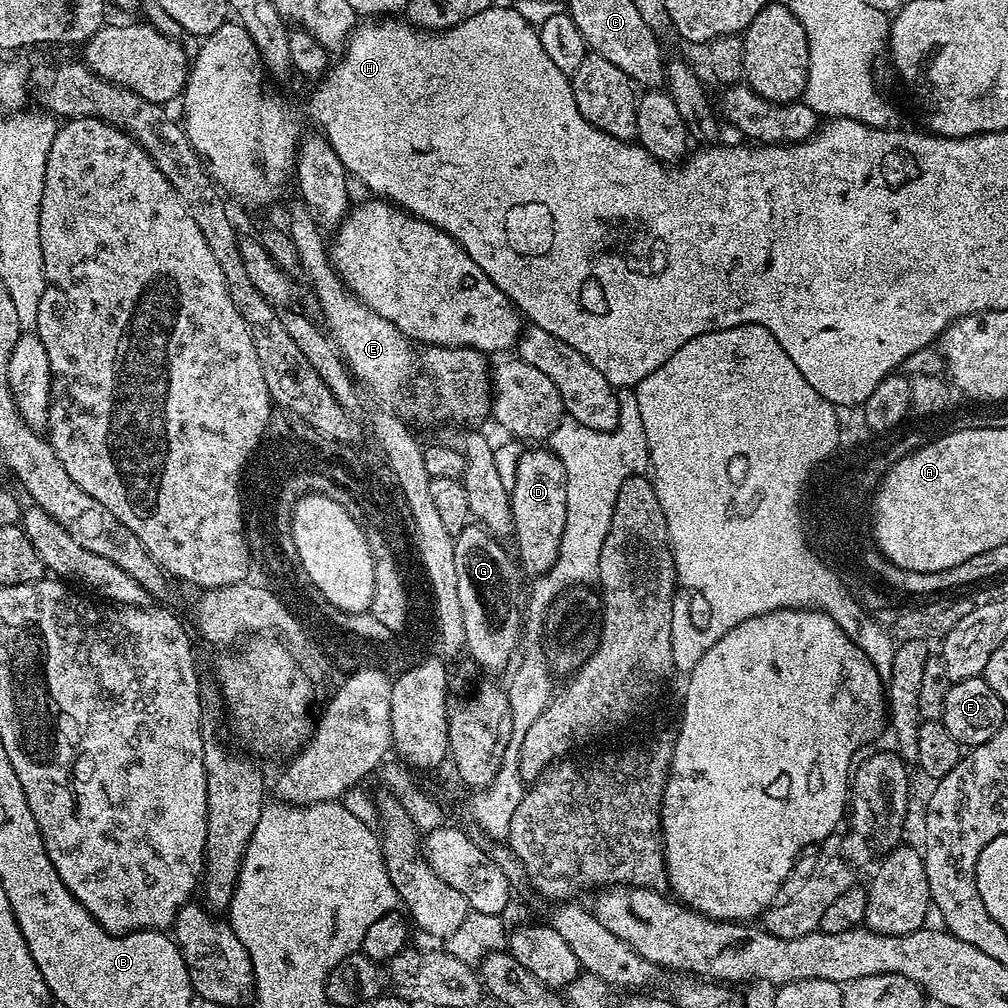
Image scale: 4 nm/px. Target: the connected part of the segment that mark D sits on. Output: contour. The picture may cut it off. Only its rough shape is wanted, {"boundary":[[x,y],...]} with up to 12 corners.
{"boundary":[[551,447],[520,453],[510,489],[523,575],[554,566],[566,470]]}

